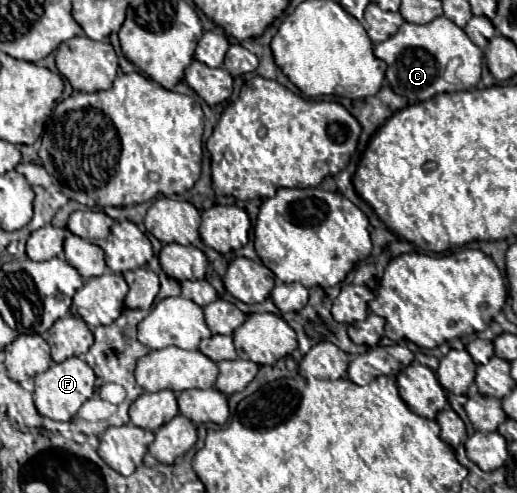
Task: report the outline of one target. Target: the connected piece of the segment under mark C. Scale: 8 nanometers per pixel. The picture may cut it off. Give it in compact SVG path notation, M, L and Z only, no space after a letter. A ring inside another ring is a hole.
M446 16L434 18L430 24L410 24L404 22L402 28L390 36L388 40L374 46L374 56L384 60L388 64L386 68L386 80L390 88L406 96L410 104L424 102L440 92L456 92L456 90L468 90L474 88L480 82L480 70L482 70L482 50L466 36L462 28L456 24L450 24ZM452 58L462 58L462 68L458 68L460 84L448 84L444 80L446 64Z

